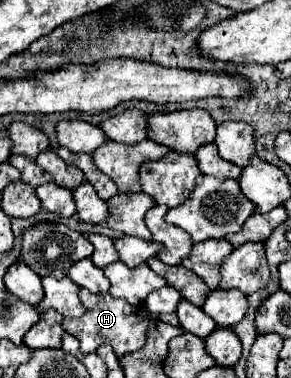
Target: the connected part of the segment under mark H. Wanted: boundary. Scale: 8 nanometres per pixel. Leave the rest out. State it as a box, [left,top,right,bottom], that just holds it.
[62,289,152,357]

